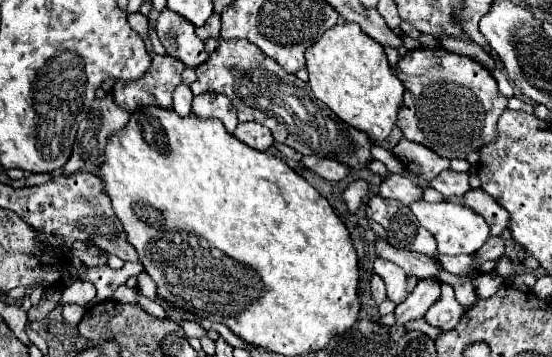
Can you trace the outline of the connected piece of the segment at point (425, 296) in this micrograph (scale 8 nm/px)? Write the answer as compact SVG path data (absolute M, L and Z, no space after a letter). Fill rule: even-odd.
M421 278L415 290L395 308L395 326L405 326L411 320L419 320L439 300L441 286L435 278Z

